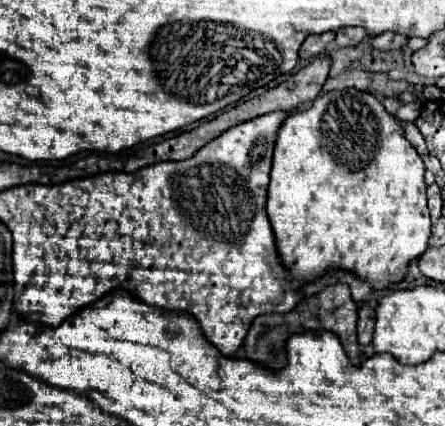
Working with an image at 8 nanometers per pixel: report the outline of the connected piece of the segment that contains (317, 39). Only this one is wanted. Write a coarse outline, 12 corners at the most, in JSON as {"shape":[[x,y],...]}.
{"shape":[[333,31],[309,35],[299,51],[313,59],[335,39]]}

